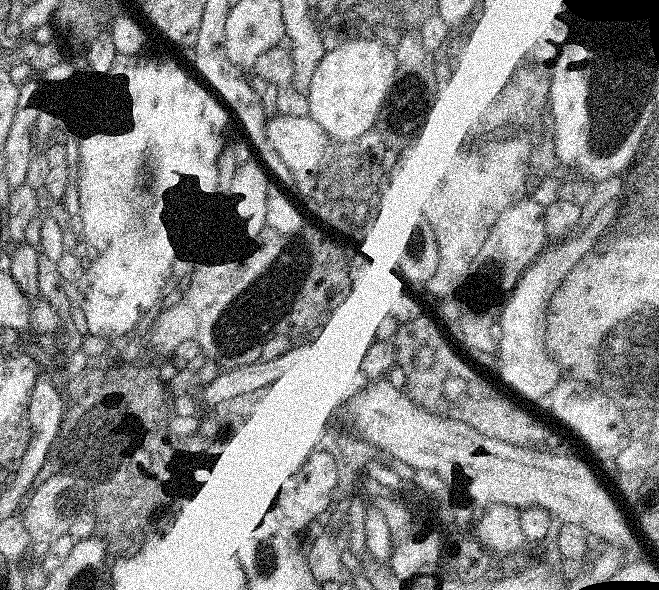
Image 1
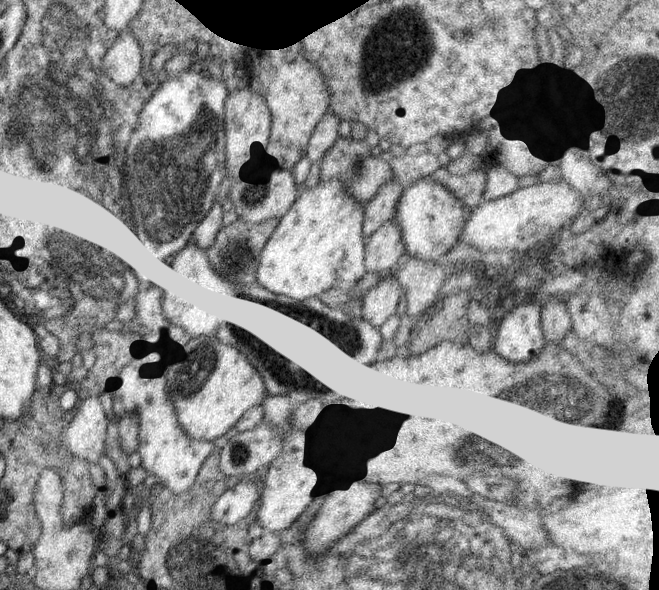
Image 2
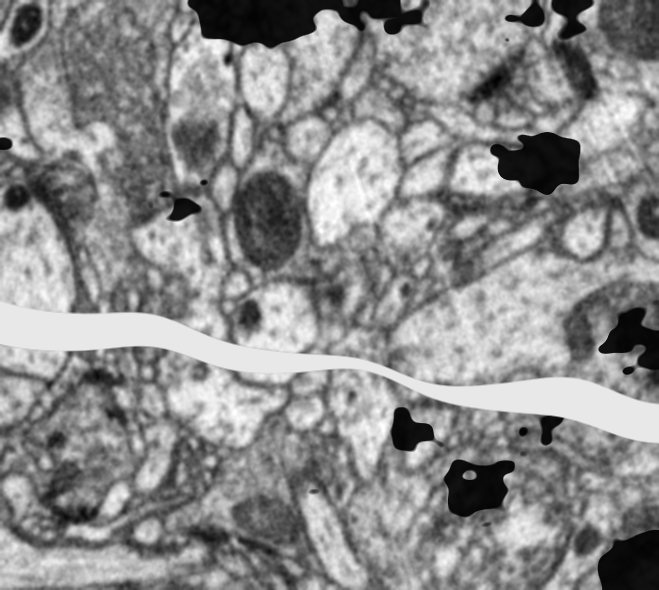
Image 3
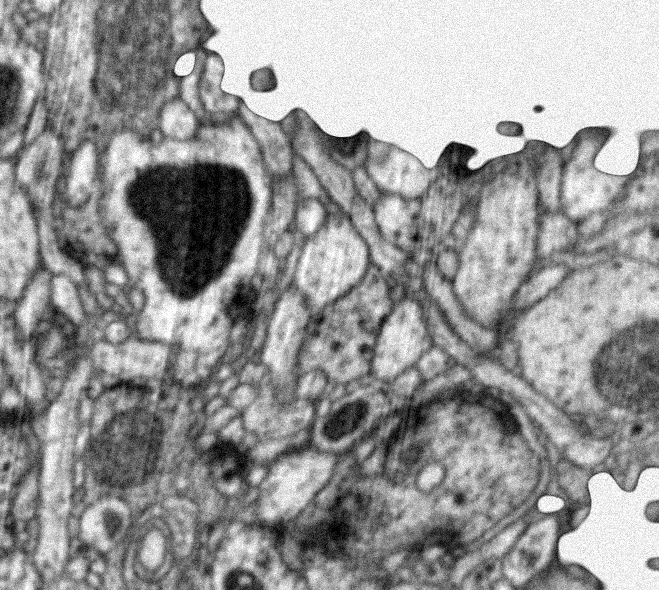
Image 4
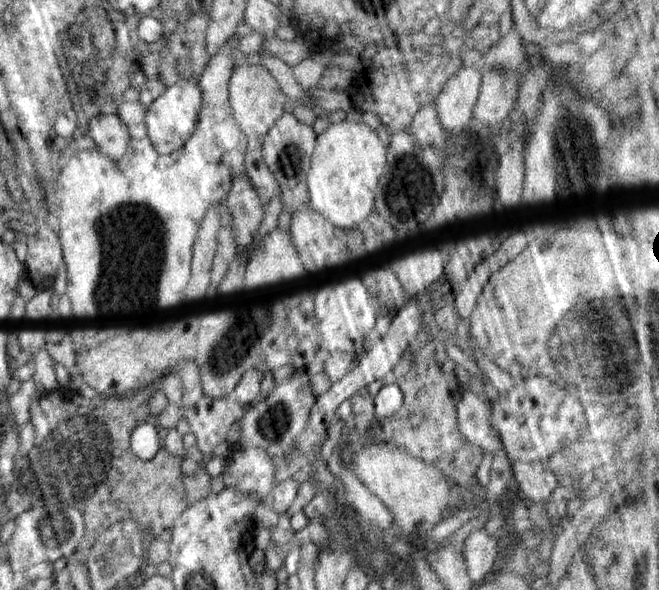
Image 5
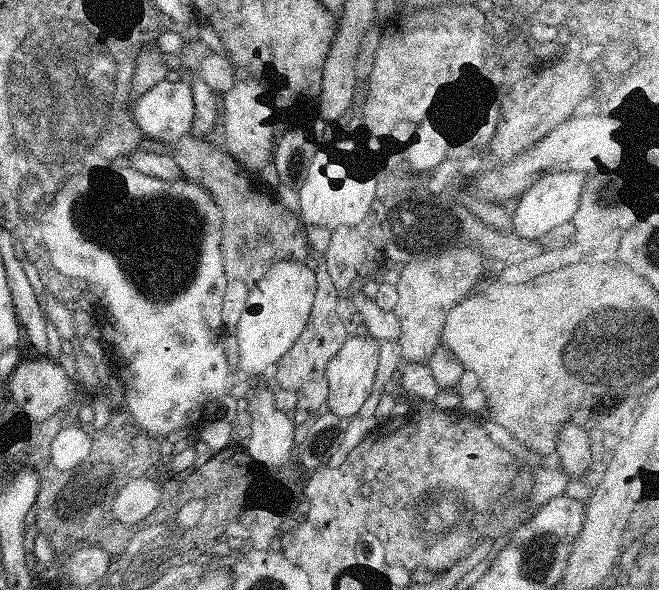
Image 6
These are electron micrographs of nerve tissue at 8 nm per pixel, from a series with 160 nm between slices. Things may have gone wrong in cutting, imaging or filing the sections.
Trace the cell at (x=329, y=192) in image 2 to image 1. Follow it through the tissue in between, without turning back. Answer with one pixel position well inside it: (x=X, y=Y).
(x=347, y=93)

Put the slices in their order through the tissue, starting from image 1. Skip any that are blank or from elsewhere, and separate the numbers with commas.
1, 5, 4, 6, 3, 2

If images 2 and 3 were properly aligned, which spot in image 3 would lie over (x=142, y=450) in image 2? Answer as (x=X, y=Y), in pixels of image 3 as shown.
(x=200, y=420)

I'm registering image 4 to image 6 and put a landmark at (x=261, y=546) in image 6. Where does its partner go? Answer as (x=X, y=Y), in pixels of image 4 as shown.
(x=260, y=544)

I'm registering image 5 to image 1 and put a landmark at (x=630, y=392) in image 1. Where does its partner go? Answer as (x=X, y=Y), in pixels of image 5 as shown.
(x=594, y=378)

